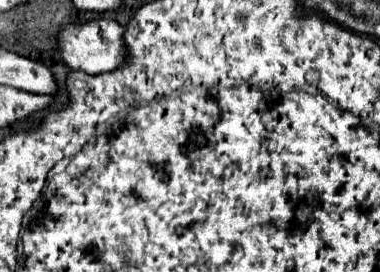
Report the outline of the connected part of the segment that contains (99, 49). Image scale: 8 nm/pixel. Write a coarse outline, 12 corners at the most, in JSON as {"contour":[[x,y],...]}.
{"contour":[[113,19],[67,25],[61,57],[89,75],[125,63],[123,27]]}

